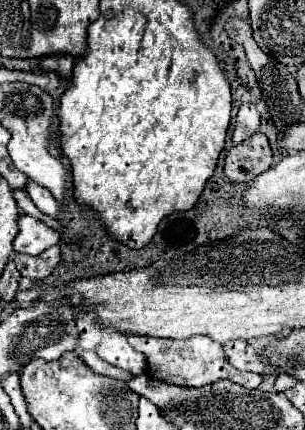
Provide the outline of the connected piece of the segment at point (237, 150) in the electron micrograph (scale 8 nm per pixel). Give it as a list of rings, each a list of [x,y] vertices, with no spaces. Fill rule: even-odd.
[[[263,133],[245,139],[243,145],[231,147],[225,155],[225,175],[231,181],[245,183],[271,167],[271,147]]]

